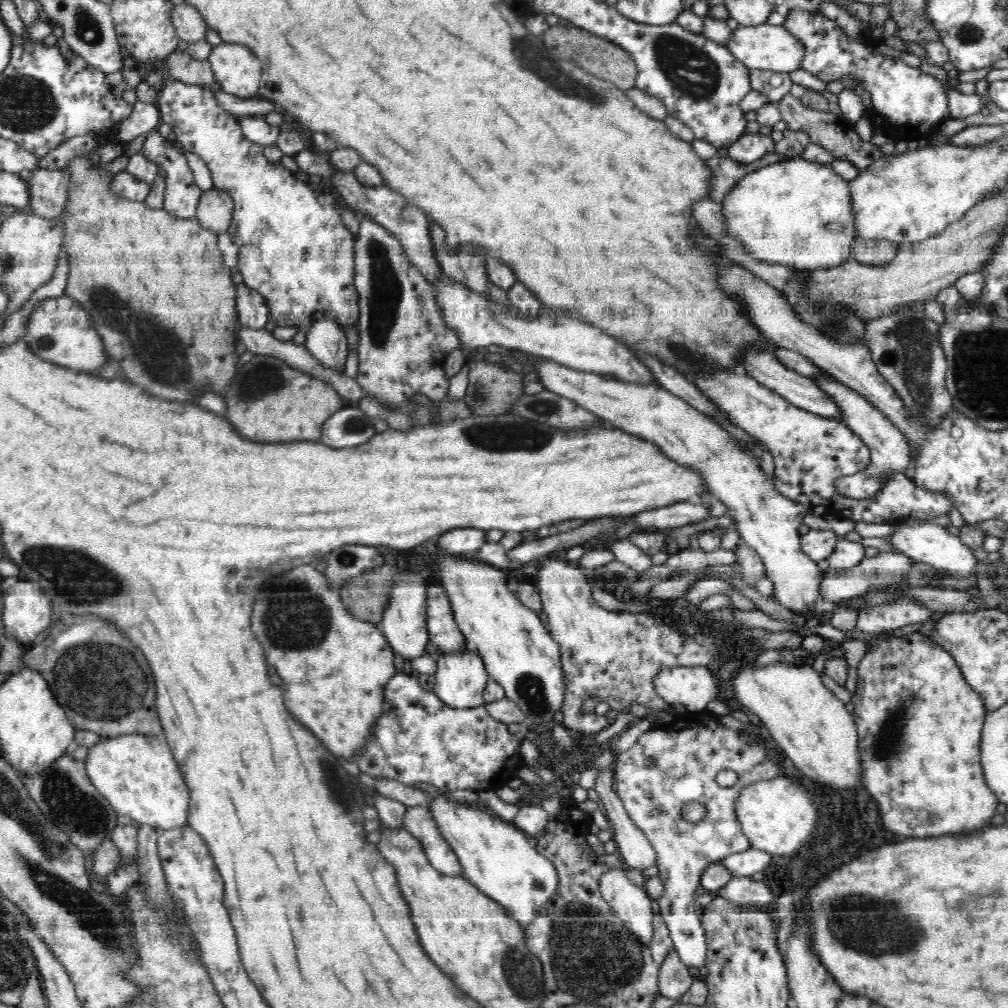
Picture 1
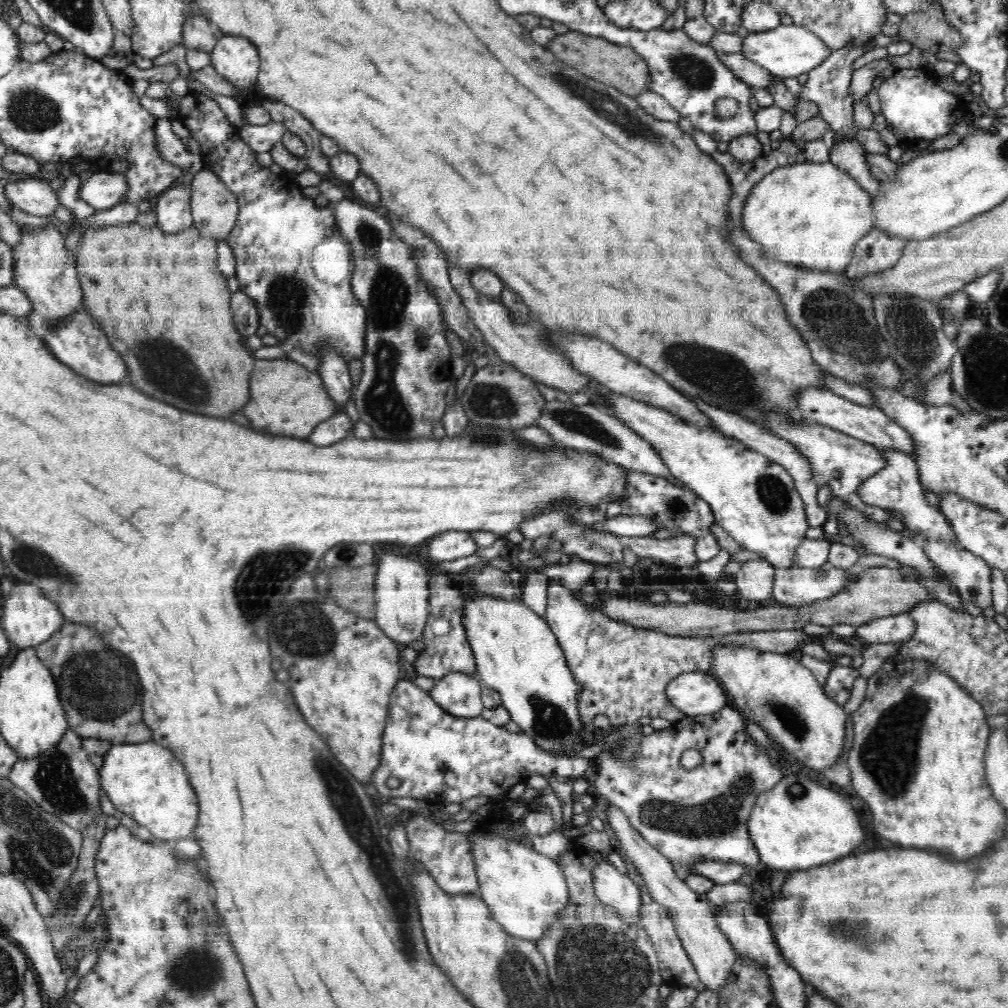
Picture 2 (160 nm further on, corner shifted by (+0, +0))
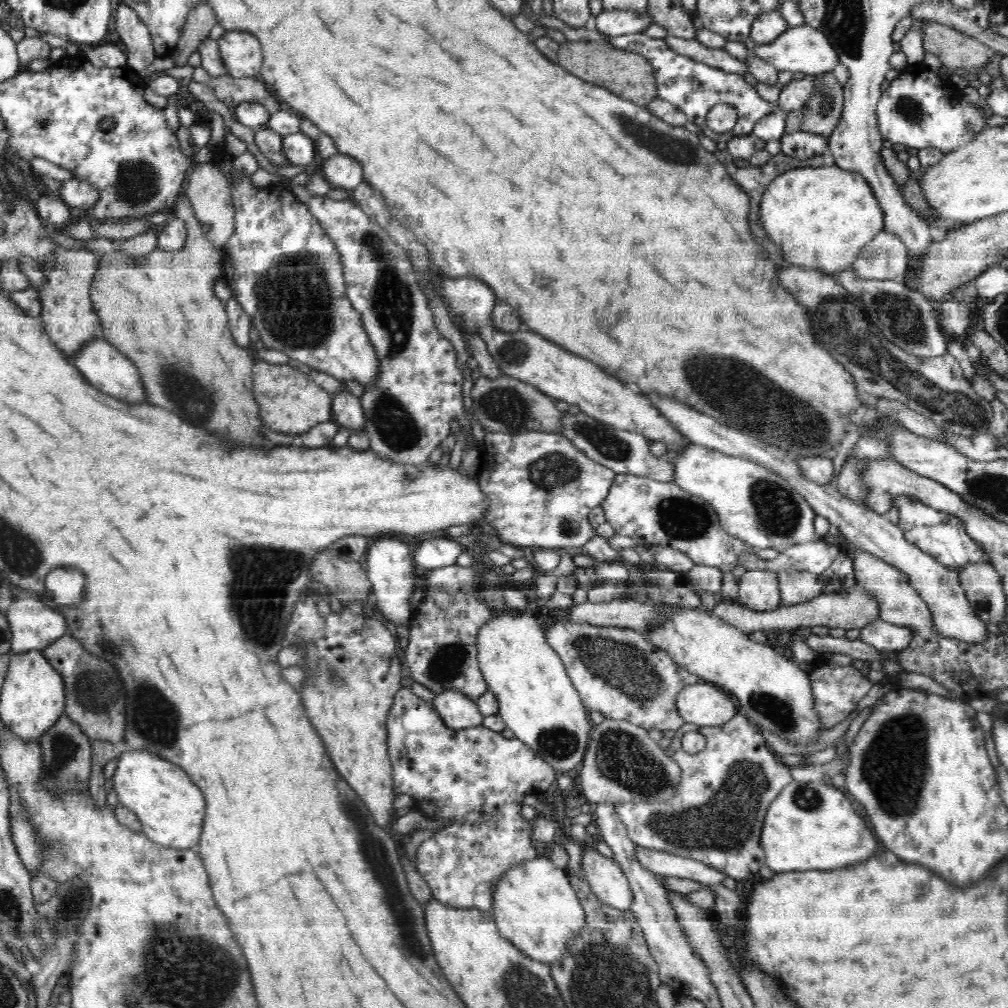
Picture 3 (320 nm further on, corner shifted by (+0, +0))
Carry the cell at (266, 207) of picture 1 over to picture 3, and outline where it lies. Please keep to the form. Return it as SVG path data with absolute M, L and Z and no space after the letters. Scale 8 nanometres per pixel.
M222 144L218 152L214 152L211 162L218 167L218 170L225 175L231 186L231 196L234 200L234 234L230 236L227 244L222 248L221 265L223 276L222 280L231 288L233 298L242 305L244 312L248 313L252 319L252 326L258 330L259 339L264 343L265 348L272 350L281 350L289 356L290 359L297 360L300 363L308 364L312 369L326 372L341 381L356 380L365 389L373 382L377 375L377 358L376 351L370 342L368 333L363 327L363 316L356 308L352 307L352 302L347 297L347 288L343 279L343 263L338 248L335 246L334 240L324 231L324 226L318 221L316 216L312 215L311 208L307 204L300 203L296 196L292 195L292 190L275 185L265 188L256 188L252 184L252 174L243 176L235 170L234 154L230 153L230 149L226 148L226 144Z

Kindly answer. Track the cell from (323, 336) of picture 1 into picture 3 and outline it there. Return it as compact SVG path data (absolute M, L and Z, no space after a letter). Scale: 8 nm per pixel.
M340 388L336 396L332 396L333 413L339 426L351 430L351 434L358 434L365 430L364 409L360 399L351 392Z

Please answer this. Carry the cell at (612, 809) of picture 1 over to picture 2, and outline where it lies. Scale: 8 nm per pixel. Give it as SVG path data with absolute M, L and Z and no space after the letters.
M608 804L608 812L603 817L606 826L612 828L616 835L619 850L634 863L638 873L642 875L644 884L648 887L652 898L667 908L670 920L673 922L678 938L680 938L689 959L693 962L701 982L714 992L719 992L728 979L729 968L733 966L735 952L721 929L718 927L715 907L707 899L706 893L694 892L679 879L669 858L666 858L657 848L646 842L634 828L628 817L615 806Z

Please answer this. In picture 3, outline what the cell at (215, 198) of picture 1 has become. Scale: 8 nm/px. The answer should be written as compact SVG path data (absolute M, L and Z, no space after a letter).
M209 163L196 164L189 172L184 192L188 196L188 200L194 209L195 217L200 223L200 227L204 230L206 239L216 249L222 251L227 244L230 236L234 234L234 200L231 196L231 186L229 180L218 167Z

